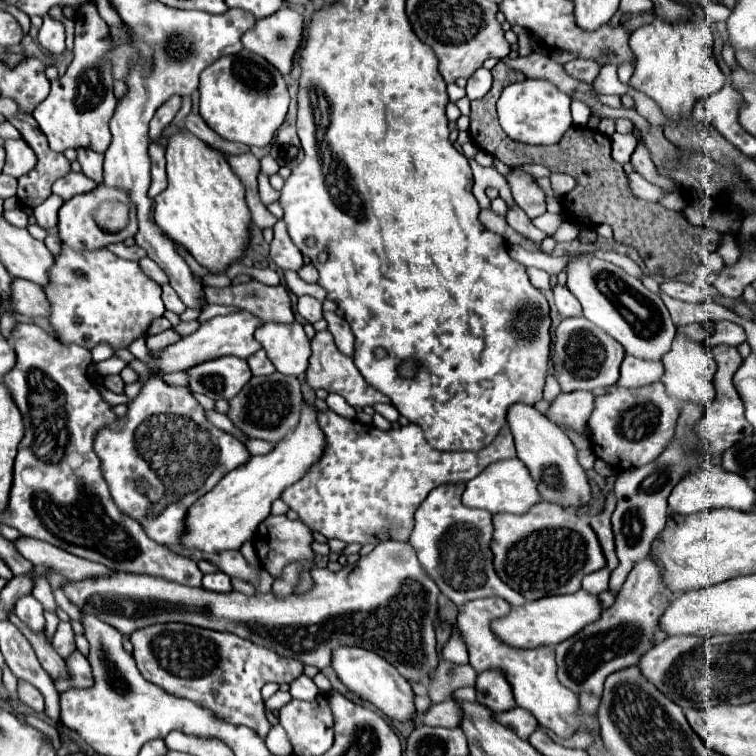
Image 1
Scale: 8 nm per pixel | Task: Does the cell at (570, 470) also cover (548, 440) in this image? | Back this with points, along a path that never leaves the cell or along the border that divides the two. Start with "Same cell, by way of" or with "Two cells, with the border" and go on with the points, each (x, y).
Same cell, by way of (554, 455)

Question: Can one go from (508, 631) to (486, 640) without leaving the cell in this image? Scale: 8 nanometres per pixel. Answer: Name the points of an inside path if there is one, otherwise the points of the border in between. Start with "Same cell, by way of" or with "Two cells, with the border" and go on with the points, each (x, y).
Two cells, with the border (512, 607), (512, 610), (506, 616), (490, 622), (494, 635), (502, 643), (523, 650), (536, 649), (536, 647), (543, 646), (554, 647)

